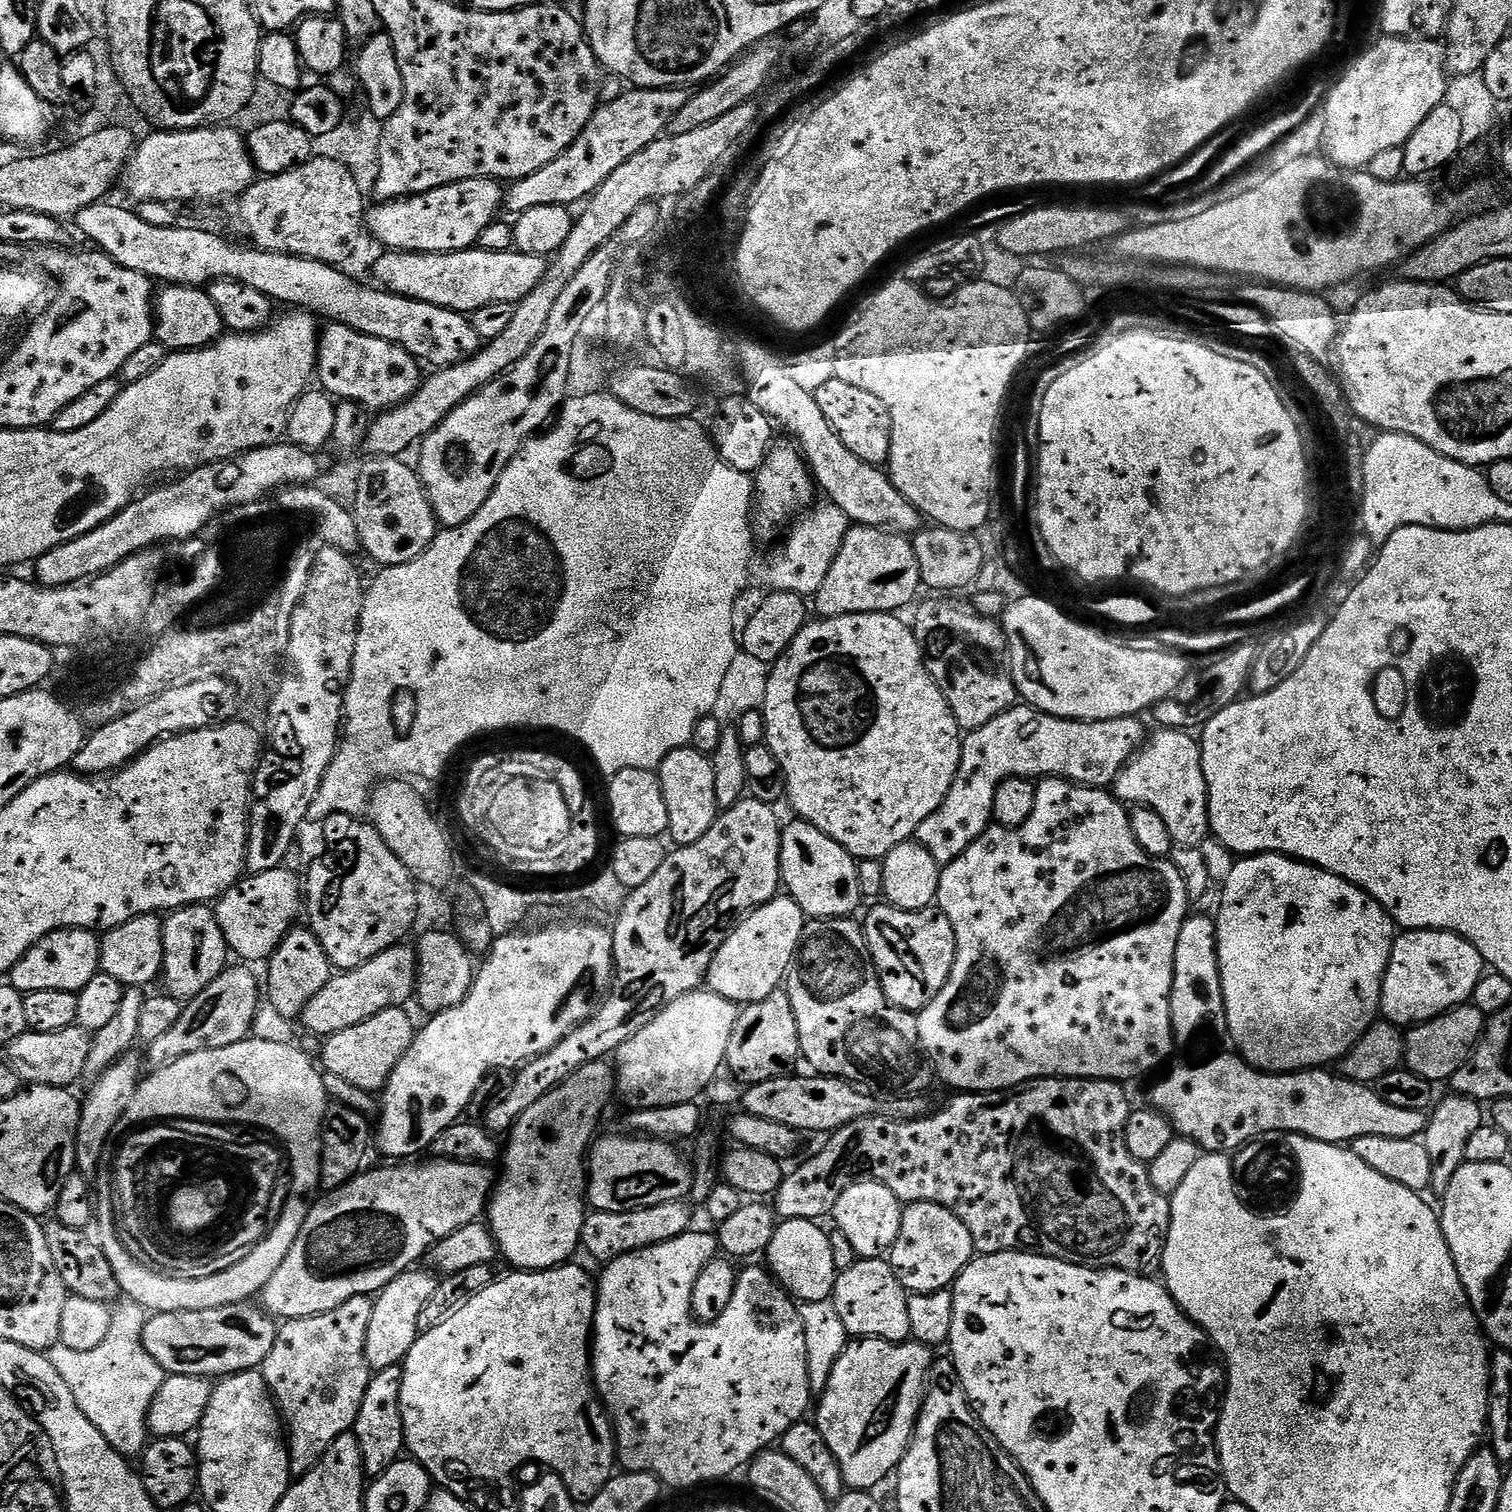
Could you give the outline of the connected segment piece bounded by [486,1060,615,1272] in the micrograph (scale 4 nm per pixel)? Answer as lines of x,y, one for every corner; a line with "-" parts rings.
596,1060
594,1063
587,1063
586,1066
580,1067
572,1075
574,1082
565,1082
559,1084
556,1088
551,1088
549,1092
542,1098
538,1098
538,1102
534,1102
534,1106
530,1106
530,1110
526,1110
516,1120
516,1124
507,1133
506,1139
509,1140
508,1148
503,1153
504,1160
504,1176
497,1179
494,1185
494,1191
489,1199
486,1209
486,1220
492,1229
492,1237
496,1240
496,1247
501,1257
512,1263
511,1267
516,1270
527,1270
529,1272
540,1272
544,1268
559,1268
562,1264
567,1264
573,1259
572,1256
581,1247
580,1231
584,1225
584,1217
586,1215
586,1153
589,1151
589,1141
584,1141
584,1135
592,1128
592,1119
601,1116
610,1094
615,1091
615,1071
613,1065
606,1060

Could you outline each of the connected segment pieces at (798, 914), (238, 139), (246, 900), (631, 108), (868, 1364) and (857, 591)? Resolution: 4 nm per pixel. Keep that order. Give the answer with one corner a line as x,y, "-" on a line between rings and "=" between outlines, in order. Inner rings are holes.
787,894
777,895
769,904
748,913
714,954
708,967
707,987
739,1006
770,998
785,983
804,939
805,923
804,911
=
209,126
153,133
135,145
124,165
122,188
124,184
132,202
153,200
173,206
216,204
231,196
239,198
257,179
256,165
248,155
245,137
235,127
=
281,866
278,868
275,868
274,870
266,870
265,872
257,872
255,874
249,875
247,878
241,878
236,881
236,885
232,888
229,888
227,892
224,893
223,896
220,897
219,900
215,901
214,904
214,911
216,913
216,922
218,926
220,927
220,930
222,934
224,935
224,940
226,943
228,943
229,949
233,953
236,952
238,955
241,956
241,961
244,962
252,962
248,960
261,960
261,962
267,961
274,953
276,952
277,946
285,940
285,938
288,936
289,932
292,931
294,925
297,923
296,915
301,915
302,912
302,884
300,881
300,884
298,881
296,881
296,876
292,872
287,872
287,867
=
632,88
624,91
628,92
622,93
617,100
612,100
609,104
601,103
597,107
590,122
586,122
580,137
561,156
554,158
550,166
542,166
542,170
526,178
511,181
504,194
503,207
507,211
509,208
512,214
519,214
526,210
534,210
534,206
558,206
559,204
573,206
572,204
579,205
587,201
592,193
600,189
602,182
606,182
606,178
610,178
610,174
614,174
614,170
622,166
622,162
630,162
634,154
646,150
646,146
650,146
669,131
674,114
678,114
678,110
686,106
689,97
689,93
682,88
=
856,1338
834,1362
834,1370
830,1370
824,1391
819,1393
818,1403
815,1405
814,1423
826,1446
830,1446
849,1489
875,1489
875,1484
882,1483
888,1475
889,1479
899,1469
900,1459
908,1453
912,1433
916,1430
916,1420
924,1404
926,1385
934,1363
932,1352
933,1349
927,1344
895,1344
889,1340
=
863,526
849,527
846,538
842,542
842,546
838,550
838,554
834,558
834,562
830,566
830,570
826,574
826,582
822,582
820,589
814,594
814,601
816,600
816,608
814,604
814,612
817,617
827,618
829,616
853,616
859,612
891,612
893,614
899,613
899,608
904,608
916,596
916,591
921,591
922,585
920,583
920,571
918,570
918,558
912,549
912,541
907,535
897,534
882,528
866,528

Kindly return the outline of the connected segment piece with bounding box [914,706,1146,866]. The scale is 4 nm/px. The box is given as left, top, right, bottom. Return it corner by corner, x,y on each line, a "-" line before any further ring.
1013,706
1007,712
998,714
998,718
994,718
990,722
986,722
986,726
974,729
973,732
967,733
963,737
960,745
960,765
956,771
954,782
950,786
950,790
946,794
946,798
942,802
942,806
938,806
938,810
934,810
934,814
930,814
930,818
926,818
926,822
922,822
918,826
916,835
914,837
915,843
920,844
923,848
936,859
936,863
943,866
954,862
959,856
968,849
978,837
985,832
993,823
992,811
994,810
994,794
998,790
998,786
1004,780
1032,780
1033,778
1059,778
1067,780
1073,784
1079,784
1086,788
1103,788
1107,789
1109,786
1115,785
1116,775
1126,767
1128,761
1144,747
1146,743
1146,732
1144,736
1143,719
1127,716
1126,718
1114,718
1113,720
1093,720
1091,722
1086,720
1063,720
1057,716
1051,716
1045,712
1040,712
1037,708
1031,706

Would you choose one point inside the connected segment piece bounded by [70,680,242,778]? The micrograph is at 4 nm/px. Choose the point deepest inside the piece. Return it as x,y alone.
211,702

